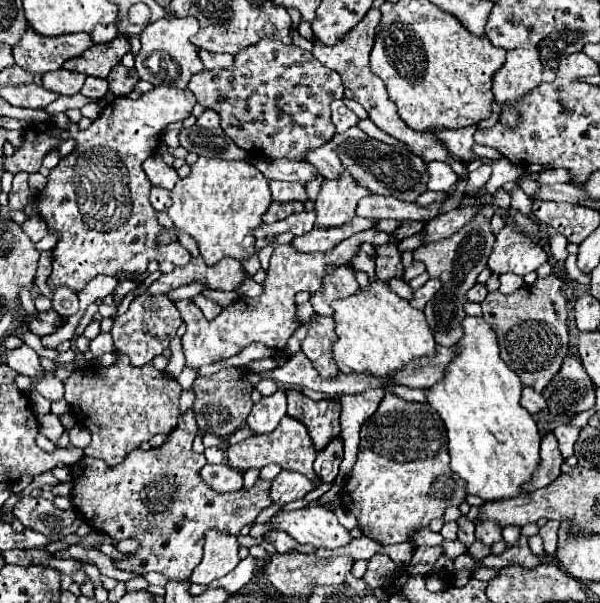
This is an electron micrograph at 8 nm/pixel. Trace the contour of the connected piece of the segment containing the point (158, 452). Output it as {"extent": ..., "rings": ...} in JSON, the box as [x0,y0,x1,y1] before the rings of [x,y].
{"extent":[70,408,272,580],"rings":[[[188,408],[178,426],[170,432],[160,448],[134,450],[120,466],[106,466],[106,462],[84,456],[70,466],[72,472],[72,504],[74,510],[96,530],[108,534],[114,546],[124,538],[140,540],[136,552],[124,560],[114,560],[118,570],[146,574],[160,572],[168,580],[188,580],[194,566],[202,558],[204,534],[210,528],[224,530],[238,536],[242,526],[252,526],[258,514],[272,504],[270,480],[258,478],[248,490],[220,494],[212,490],[202,478],[200,470],[206,464],[204,454],[192,450],[192,440],[198,432],[194,410]]]}

